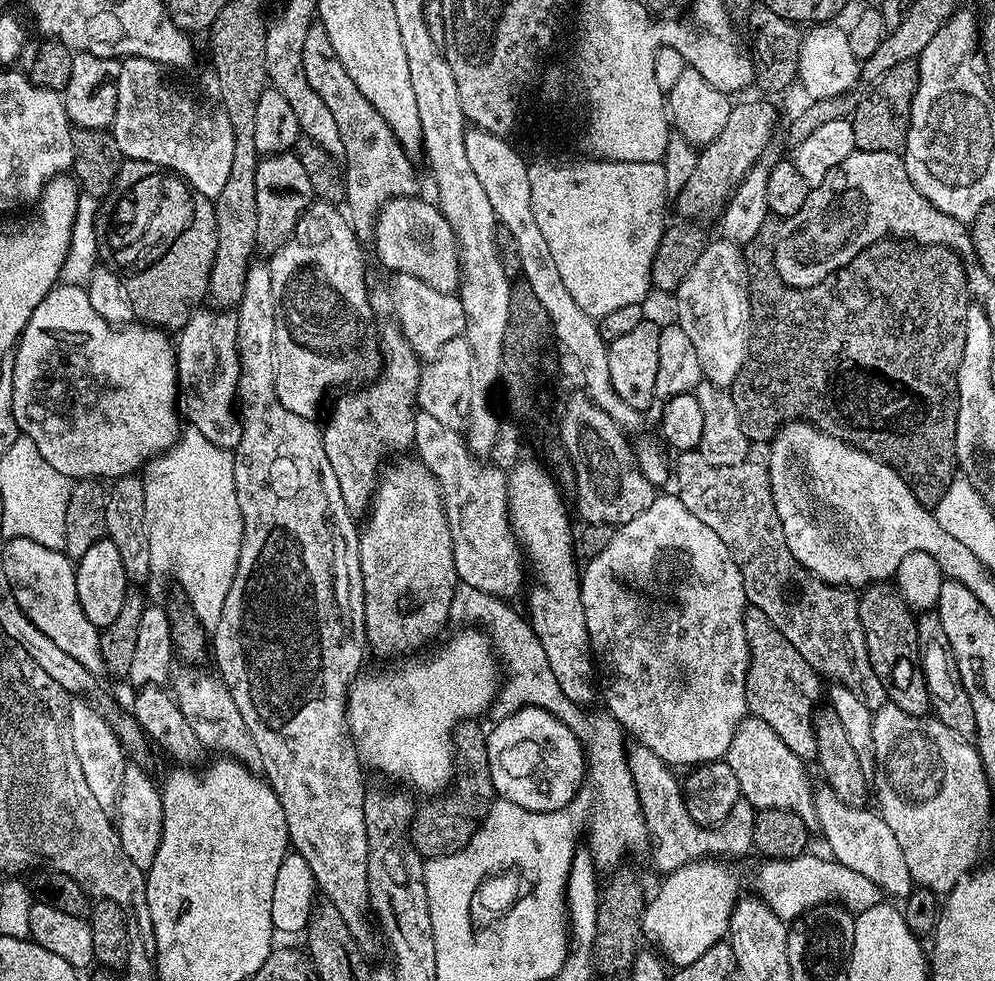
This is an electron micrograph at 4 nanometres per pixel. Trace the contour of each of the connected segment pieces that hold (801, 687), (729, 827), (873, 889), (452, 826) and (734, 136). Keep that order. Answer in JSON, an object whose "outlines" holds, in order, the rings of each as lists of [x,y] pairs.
{"outlines":[[[[751,606],[745,607],[744,626],[746,628],[746,642],[748,643],[748,673],[746,674],[746,702],[751,715],[757,716],[782,742],[799,756],[801,760],[808,762],[816,755],[816,735],[812,725],[813,715],[818,707],[818,701],[822,696],[821,677],[786,642],[786,638],[762,614],[762,610]]],[[[633,743],[627,749],[626,755],[628,769],[634,786],[638,790],[642,814],[648,827],[652,864],[661,874],[670,873],[687,861],[740,856],[747,848],[753,847],[754,822],[758,809],[749,800],[742,798],[738,802],[734,802],[734,810],[730,810],[730,814],[726,814],[724,823],[717,827],[707,830],[692,830],[696,832],[684,832],[683,826],[680,825],[680,816],[682,820],[681,797],[679,795],[668,796],[669,765],[664,764],[662,758],[658,758],[658,754],[654,754],[654,750],[637,743]]],[[[805,852],[790,859],[767,859],[762,863],[764,864],[756,874],[757,895],[785,922],[796,920],[811,908],[819,908],[822,904],[843,905],[855,914],[870,910],[870,906],[881,903],[882,900],[879,886],[870,882],[870,878],[863,877],[858,874],[858,870],[850,870],[831,858],[823,860],[811,852]]],[[[465,720],[457,727],[454,733],[454,787],[435,799],[432,808],[417,807],[411,821],[412,844],[425,858],[445,856],[462,850],[486,818],[493,800],[497,799],[490,778],[488,737],[485,729],[480,729],[478,725],[476,720]]],[[[748,100],[745,104],[737,103],[730,110],[730,118],[726,126],[718,133],[714,142],[703,145],[698,152],[698,166],[694,166],[693,176],[686,181],[686,186],[674,197],[674,204],[681,212],[683,219],[688,222],[704,222],[707,216],[719,217],[723,207],[728,203],[729,196],[742,182],[745,174],[761,159],[760,156],[768,148],[772,140],[772,131],[776,128],[776,112],[764,100]]]]}

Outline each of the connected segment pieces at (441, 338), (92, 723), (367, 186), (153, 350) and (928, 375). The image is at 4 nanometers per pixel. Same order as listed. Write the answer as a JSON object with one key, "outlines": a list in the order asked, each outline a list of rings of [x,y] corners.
{"outlines":[[[[405,272],[399,273],[392,284],[392,296],[390,292],[390,304],[396,307],[395,319],[400,325],[400,330],[408,340],[413,350],[421,361],[433,360],[446,346],[446,342],[461,339],[466,326],[466,310],[462,310],[462,302],[459,295],[442,290],[434,290],[434,286],[428,286],[422,282],[422,278],[414,278]]],[[[73,699],[68,706],[74,754],[78,754],[78,762],[82,766],[82,775],[86,777],[86,782],[90,785],[90,791],[94,794],[98,806],[102,806],[104,812],[111,813],[120,798],[120,783],[124,777],[126,749],[114,734],[107,715],[103,711],[100,713],[94,705],[87,704],[84,700],[87,699]]],[[[319,22],[313,23],[312,29],[306,34],[306,42],[302,45],[302,70],[306,70],[306,79],[310,81],[310,86],[314,86],[314,91],[318,93],[318,98],[326,102],[326,107],[330,110],[330,115],[334,117],[339,132],[342,134],[342,150],[344,158],[342,167],[344,169],[344,204],[346,205],[346,215],[356,231],[356,237],[362,242],[373,239],[376,226],[376,216],[380,212],[381,206],[387,200],[393,200],[399,196],[415,196],[421,190],[420,184],[416,181],[416,168],[412,165],[413,160],[404,147],[394,138],[390,126],[366,102],[366,97],[358,86],[354,86],[354,78],[346,74],[346,66],[342,66],[342,61],[338,59],[338,54],[334,54],[334,46],[330,42],[330,34]]],[[[57,283],[38,302],[34,314],[30,314],[30,322],[26,322],[24,333],[14,349],[14,355],[10,363],[14,370],[12,379],[12,413],[16,419],[21,433],[32,439],[34,446],[42,453],[42,458],[58,470],[58,474],[67,476],[69,481],[86,480],[89,478],[117,478],[122,476],[131,476],[139,473],[147,465],[149,460],[155,456],[161,456],[167,448],[173,448],[176,441],[180,439],[182,423],[176,417],[176,408],[178,412],[178,379],[177,379],[177,349],[174,347],[173,337],[167,331],[145,326],[140,322],[132,322],[124,327],[116,327],[109,324],[94,310],[91,305],[87,291],[78,284]]],[[[771,223],[762,226],[748,244],[743,245],[744,267],[748,269],[748,293],[752,307],[752,339],[748,341],[748,357],[742,362],[742,370],[738,370],[738,378],[734,378],[731,394],[734,407],[738,410],[738,418],[742,418],[742,434],[753,444],[771,441],[778,429],[789,422],[804,421],[813,424],[822,432],[831,436],[843,437],[844,428],[857,428],[868,435],[867,447],[872,455],[880,457],[885,464],[894,469],[905,483],[911,485],[912,492],[918,502],[927,508],[935,509],[936,503],[946,494],[952,485],[956,463],[956,379],[958,366],[962,366],[962,350],[966,350],[968,341],[968,309],[970,293],[968,291],[968,268],[962,257],[954,249],[933,244],[914,244],[903,238],[887,238],[878,240],[866,247],[862,253],[839,268],[822,282],[809,288],[791,288],[778,278],[778,270],[774,266],[774,250],[776,249],[776,228]]]]}

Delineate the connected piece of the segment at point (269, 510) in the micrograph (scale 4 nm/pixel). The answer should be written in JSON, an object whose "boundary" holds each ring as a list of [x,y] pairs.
{"boundary":[[[253,262],[248,265],[248,276],[244,279],[244,289],[235,309],[237,318],[237,350],[240,359],[240,377],[237,384],[238,415],[243,421],[242,440],[234,449],[234,490],[238,494],[238,506],[242,510],[244,533],[242,546],[238,554],[238,570],[234,574],[234,582],[230,582],[230,594],[226,594],[226,606],[222,606],[222,618],[214,629],[210,640],[210,652],[216,655],[216,668],[224,685],[230,690],[230,698],[234,698],[234,706],[242,714],[246,726],[254,738],[254,746],[258,746],[258,754],[262,754],[264,763],[262,775],[268,785],[278,794],[278,802],[282,802],[282,810],[286,810],[288,823],[288,843],[302,858],[306,858],[306,866],[316,879],[317,889],[323,899],[333,904],[342,914],[343,921],[350,928],[350,934],[357,942],[364,942],[368,936],[367,912],[368,902],[368,839],[366,838],[366,822],[364,821],[364,778],[360,758],[356,754],[356,745],[348,735],[348,689],[353,680],[361,675],[366,656],[366,641],[364,639],[364,591],[362,590],[362,570],[360,569],[360,534],[358,524],[346,510],[346,501],[342,499],[342,489],[338,486],[338,474],[334,474],[330,466],[330,458],[326,458],[324,433],[319,427],[315,428],[312,420],[306,420],[298,414],[290,414],[282,402],[278,402],[278,394],[274,386],[274,290],[270,286],[270,270],[267,263]]]}

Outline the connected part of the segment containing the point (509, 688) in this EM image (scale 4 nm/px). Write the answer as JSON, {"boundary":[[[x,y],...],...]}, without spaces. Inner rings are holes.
{"boundary":[[[459,583],[456,587],[454,599],[451,602],[449,619],[458,626],[472,626],[479,624],[492,641],[496,657],[502,667],[504,675],[500,689],[492,702],[490,716],[493,721],[509,717],[510,714],[526,707],[544,708],[567,726],[568,729],[581,740],[585,753],[592,751],[592,724],[600,720],[604,728],[608,728],[608,720],[612,714],[607,709],[592,709],[577,705],[565,696],[565,692],[554,678],[554,672],[547,661],[546,650],[538,642],[531,623],[512,608],[507,601],[500,597],[490,596],[485,591],[475,590],[472,586]]]}

